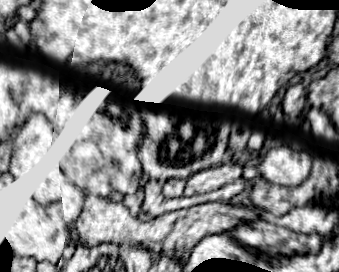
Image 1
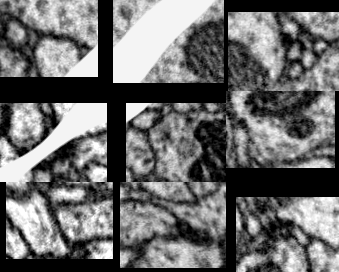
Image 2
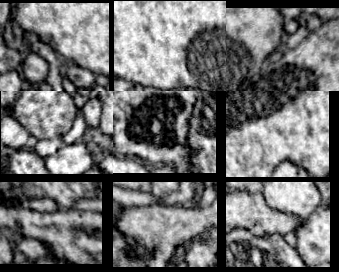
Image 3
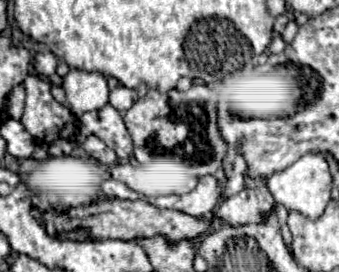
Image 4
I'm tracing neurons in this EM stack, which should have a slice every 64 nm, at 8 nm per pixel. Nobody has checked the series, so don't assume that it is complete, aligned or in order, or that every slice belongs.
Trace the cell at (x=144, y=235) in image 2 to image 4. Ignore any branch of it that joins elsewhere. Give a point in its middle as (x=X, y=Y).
(x=132, y=220)

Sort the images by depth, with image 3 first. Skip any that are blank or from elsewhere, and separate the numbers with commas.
3, 1, 4, 2

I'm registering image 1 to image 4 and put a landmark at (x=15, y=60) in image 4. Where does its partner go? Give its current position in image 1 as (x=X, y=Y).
(x=320, y=91)

